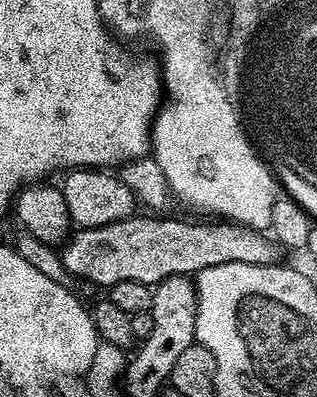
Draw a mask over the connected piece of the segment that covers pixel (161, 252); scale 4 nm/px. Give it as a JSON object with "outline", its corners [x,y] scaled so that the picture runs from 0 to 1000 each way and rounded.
{"outline":[[[442,539],[347,567],[243,579],[186,635],[202,675],[243,705],[268,703],[278,713],[306,713],[319,728],[338,728],[372,708],[448,708],[489,718],[536,693],[606,698],[618,685],[675,668],[839,668],[874,660],[874,615],[833,582],[785,579],[707,557],[590,562],[580,552],[505,552],[517,547]]]}

